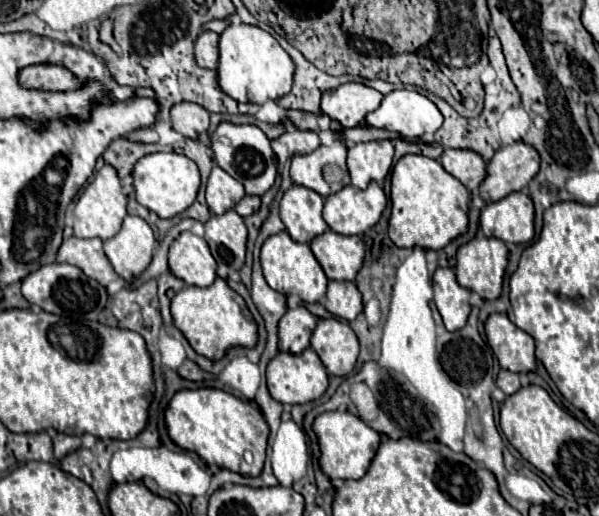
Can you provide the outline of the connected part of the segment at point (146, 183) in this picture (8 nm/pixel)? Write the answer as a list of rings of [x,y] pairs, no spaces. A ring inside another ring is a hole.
[[[157,152],[143,156],[133,168],[133,186],[137,192],[137,202],[147,210],[155,212],[159,218],[173,218],[185,212],[197,198],[201,178],[199,168],[183,154]]]

